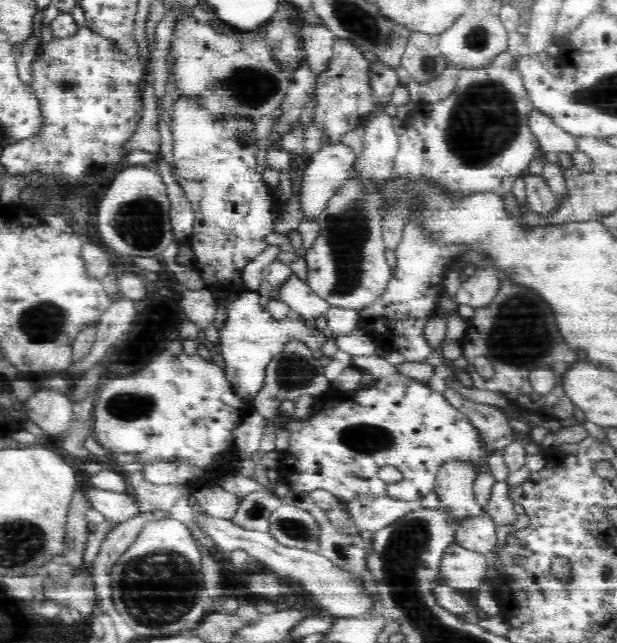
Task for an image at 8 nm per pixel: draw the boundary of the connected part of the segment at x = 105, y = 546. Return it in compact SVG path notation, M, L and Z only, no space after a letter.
M160 511L150 514L135 515L127 521L118 523L101 540L99 553L93 564L91 577L93 578L94 591L98 602L97 612L104 614L116 614L114 594L112 594L111 571L118 558L140 534L140 530L148 520L158 520L169 514L160 513Z

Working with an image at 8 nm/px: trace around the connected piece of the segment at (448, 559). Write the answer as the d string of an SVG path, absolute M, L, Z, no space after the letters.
M454 542L445 548L440 560L438 578L460 591L478 589L488 572L487 554L464 548Z

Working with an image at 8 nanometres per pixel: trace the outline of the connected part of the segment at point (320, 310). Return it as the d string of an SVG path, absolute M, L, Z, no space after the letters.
M293 272L286 276L284 282L275 287L279 299L288 305L292 312L296 312L307 318L316 318L324 315L330 307L314 291L310 290L306 280L302 280Z

